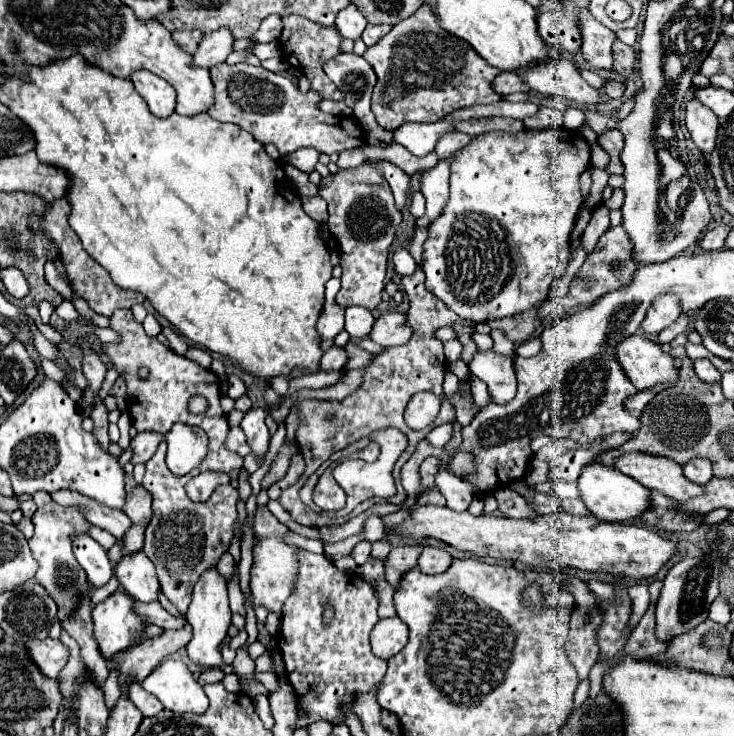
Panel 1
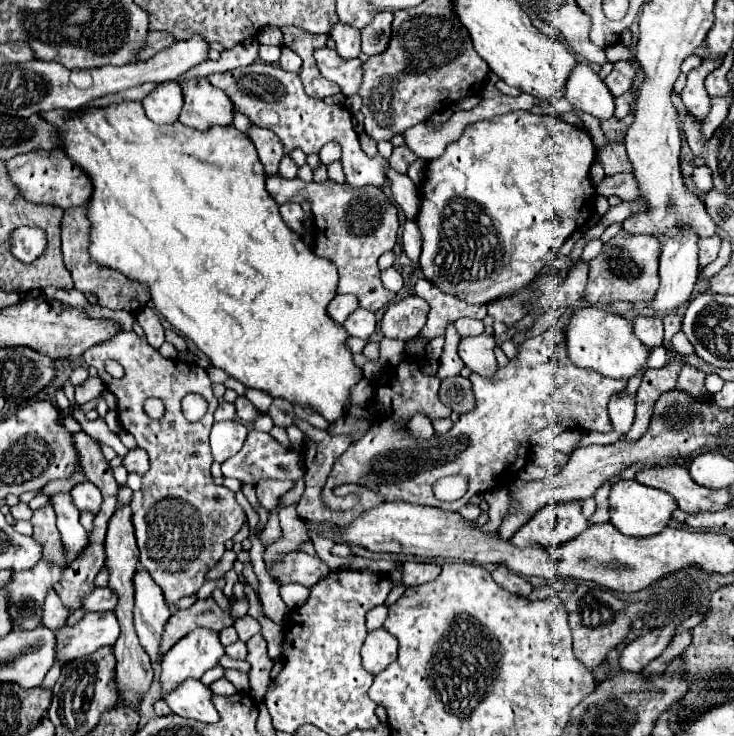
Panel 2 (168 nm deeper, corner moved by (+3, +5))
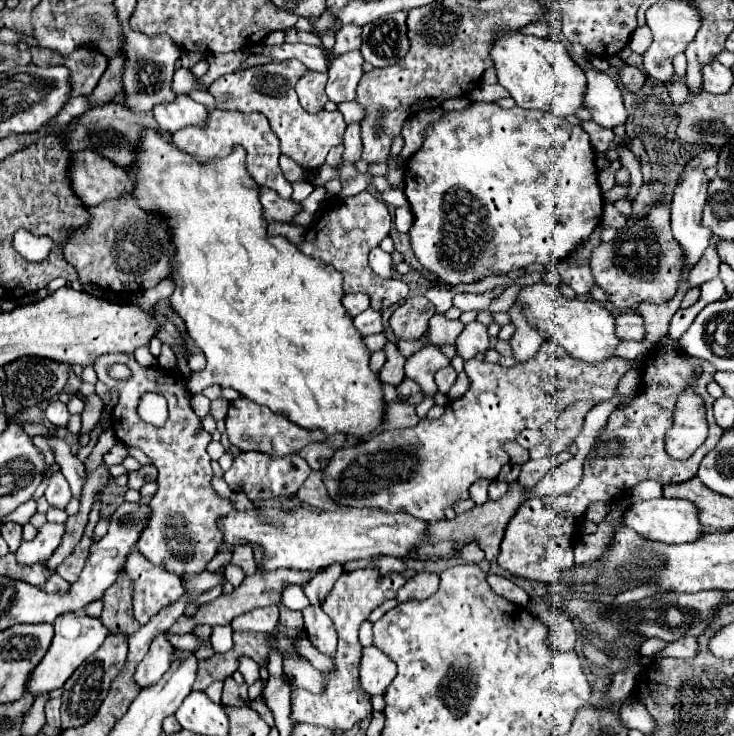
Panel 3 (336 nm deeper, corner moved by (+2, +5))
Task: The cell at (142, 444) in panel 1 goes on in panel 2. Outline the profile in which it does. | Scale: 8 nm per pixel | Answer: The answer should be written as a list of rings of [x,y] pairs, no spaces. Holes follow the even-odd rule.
[[[135,446],[131,448],[125,458],[123,458],[123,466],[129,470],[129,472],[137,472],[137,474],[143,474],[147,472],[147,464],[149,464],[149,456],[143,448]]]

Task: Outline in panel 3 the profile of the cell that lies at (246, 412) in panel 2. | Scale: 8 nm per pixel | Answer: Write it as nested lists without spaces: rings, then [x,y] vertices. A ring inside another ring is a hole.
[[[244,398],[230,402],[226,416],[226,434],[230,444],[236,446],[240,452],[262,452],[274,458],[298,454],[306,444],[320,442],[326,438],[322,432],[304,432],[304,428],[296,428],[296,424],[284,420],[284,416],[268,412],[268,408],[260,408],[258,404],[252,404]]]

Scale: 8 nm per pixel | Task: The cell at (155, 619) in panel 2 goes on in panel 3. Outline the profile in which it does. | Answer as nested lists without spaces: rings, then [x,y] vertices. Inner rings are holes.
[[[160,634],[156,640],[152,640],[148,654],[136,666],[136,672],[134,672],[134,682],[140,690],[154,686],[164,676],[164,672],[168,672],[170,654],[172,654],[172,646],[168,644],[164,634]]]

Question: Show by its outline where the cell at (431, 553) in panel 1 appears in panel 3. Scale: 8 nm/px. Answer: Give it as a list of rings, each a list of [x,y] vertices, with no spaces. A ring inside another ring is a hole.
[[[420,572],[414,578],[410,578],[396,594],[398,602],[408,602],[408,600],[424,600],[432,596],[438,590],[438,576],[436,574],[426,574]]]

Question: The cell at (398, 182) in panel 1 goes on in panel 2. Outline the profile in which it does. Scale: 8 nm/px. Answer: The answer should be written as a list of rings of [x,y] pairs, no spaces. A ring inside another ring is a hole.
[[[255,62],[251,66],[235,68],[231,72],[211,74],[209,82],[221,88],[229,96],[229,100],[233,102],[233,112],[245,114],[259,128],[273,130],[281,138],[287,154],[295,148],[301,148],[305,154],[311,154],[311,152],[319,152],[327,142],[339,142],[343,148],[343,170],[345,170],[347,184],[357,188],[367,184],[383,188],[387,184],[387,176],[385,176],[387,160],[381,154],[369,158],[363,152],[357,132],[353,130],[351,112],[341,104],[325,104],[319,98],[307,96],[301,78],[297,74],[285,72],[273,64]]]

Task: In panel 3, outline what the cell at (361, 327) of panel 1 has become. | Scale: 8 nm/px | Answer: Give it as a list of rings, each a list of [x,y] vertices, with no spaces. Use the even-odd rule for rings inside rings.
[[[368,308],[354,318],[354,324],[356,324],[356,328],[360,330],[362,336],[378,334],[378,332],[382,332],[382,314],[374,308]]]

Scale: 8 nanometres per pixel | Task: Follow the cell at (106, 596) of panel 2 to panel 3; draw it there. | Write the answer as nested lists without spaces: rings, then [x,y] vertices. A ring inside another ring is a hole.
[[[54,574],[50,580],[48,580],[48,584],[44,586],[44,590],[46,592],[66,592],[68,590],[68,582],[66,580],[62,580],[58,574]]]

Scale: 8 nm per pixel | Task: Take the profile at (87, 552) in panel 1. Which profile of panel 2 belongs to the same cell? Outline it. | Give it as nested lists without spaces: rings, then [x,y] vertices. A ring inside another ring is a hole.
[[[55,494],[51,496],[51,502],[57,512],[57,528],[61,532],[65,552],[71,558],[79,558],[89,546],[89,532],[79,522],[79,510],[71,504],[67,494]]]

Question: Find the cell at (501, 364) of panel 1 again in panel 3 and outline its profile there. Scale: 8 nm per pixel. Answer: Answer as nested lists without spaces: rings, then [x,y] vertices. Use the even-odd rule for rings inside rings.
[[[480,322],[466,324],[464,332],[456,340],[456,350],[464,360],[472,360],[474,356],[486,352],[490,348],[490,336],[486,332],[486,326]]]

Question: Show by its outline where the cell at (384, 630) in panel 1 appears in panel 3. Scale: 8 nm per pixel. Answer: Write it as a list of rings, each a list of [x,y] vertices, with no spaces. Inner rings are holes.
[[[368,646],[362,650],[362,660],[360,660],[360,684],[364,692],[370,696],[384,694],[390,682],[396,676],[396,666],[384,652],[380,652],[376,646]]]

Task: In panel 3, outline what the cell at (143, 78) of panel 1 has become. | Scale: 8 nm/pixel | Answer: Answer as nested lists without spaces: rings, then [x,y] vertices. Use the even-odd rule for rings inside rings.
[[[178,96],[172,104],[158,104],[154,108],[154,116],[160,128],[174,134],[188,126],[206,126],[208,108],[190,100],[188,96]]]

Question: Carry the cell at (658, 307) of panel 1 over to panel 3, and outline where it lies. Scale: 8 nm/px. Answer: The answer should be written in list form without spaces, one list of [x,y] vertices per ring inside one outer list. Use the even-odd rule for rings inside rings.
[[[684,166],[684,172],[678,178],[678,186],[674,188],[674,196],[672,196],[672,234],[674,238],[682,244],[684,254],[686,254],[686,266],[684,266],[684,280],[690,272],[690,268],[696,264],[696,260],[700,260],[702,252],[710,246],[710,236],[712,232],[708,232],[708,228],[704,228],[700,224],[700,212],[706,204],[706,188],[708,188],[708,176],[704,174],[702,168],[688,168]]]

